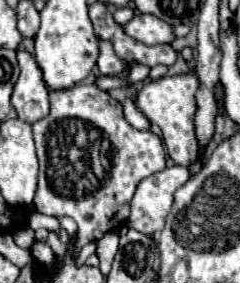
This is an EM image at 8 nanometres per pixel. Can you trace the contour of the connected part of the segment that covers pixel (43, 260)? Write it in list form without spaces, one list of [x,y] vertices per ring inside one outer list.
[[[35,242],[31,250],[31,254],[40,266],[49,266],[49,264],[51,264],[55,258],[51,248],[48,245],[40,242]]]

